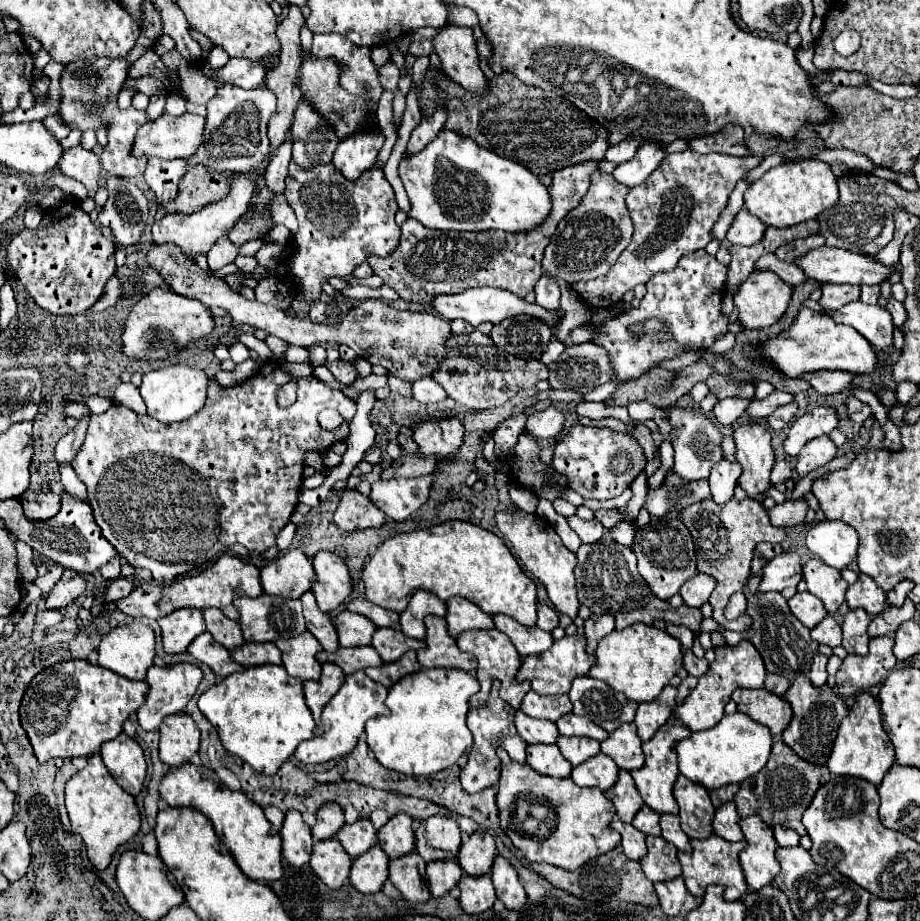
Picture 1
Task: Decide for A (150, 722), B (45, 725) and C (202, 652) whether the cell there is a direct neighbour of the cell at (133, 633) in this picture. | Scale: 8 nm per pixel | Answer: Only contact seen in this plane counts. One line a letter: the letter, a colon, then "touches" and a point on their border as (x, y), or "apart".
A: touches (146, 672)
B: touches (120, 675)
C: apart

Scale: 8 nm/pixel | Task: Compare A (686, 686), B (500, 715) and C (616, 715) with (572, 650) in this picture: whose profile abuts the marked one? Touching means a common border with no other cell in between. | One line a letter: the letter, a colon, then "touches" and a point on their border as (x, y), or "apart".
A: apart
B: apart
C: touches (573, 679)

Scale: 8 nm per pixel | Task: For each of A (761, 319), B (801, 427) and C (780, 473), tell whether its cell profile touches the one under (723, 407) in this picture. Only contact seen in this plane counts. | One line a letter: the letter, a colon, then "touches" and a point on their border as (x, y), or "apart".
A: apart
B: apart
C: apart

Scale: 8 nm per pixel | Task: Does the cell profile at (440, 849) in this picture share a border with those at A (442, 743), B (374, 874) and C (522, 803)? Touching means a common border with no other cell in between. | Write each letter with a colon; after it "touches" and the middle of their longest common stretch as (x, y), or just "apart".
A: apart
B: apart
C: apart

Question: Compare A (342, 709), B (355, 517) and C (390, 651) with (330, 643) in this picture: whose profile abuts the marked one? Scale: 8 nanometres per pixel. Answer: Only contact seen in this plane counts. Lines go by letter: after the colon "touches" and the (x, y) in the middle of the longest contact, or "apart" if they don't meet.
A: apart
B: apart
C: apart

